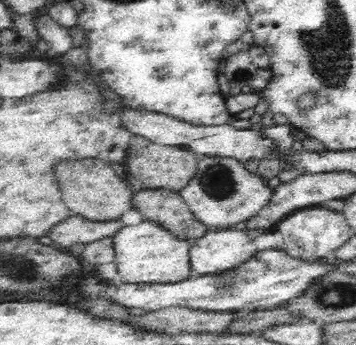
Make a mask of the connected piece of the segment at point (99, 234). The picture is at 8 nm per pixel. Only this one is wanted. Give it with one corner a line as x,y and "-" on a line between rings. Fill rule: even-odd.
70,215
60,224
56,224
48,237
55,246
67,249
73,244
88,243
105,239
114,238
118,231
125,227
122,217
112,220
99,220
84,218
80,215

